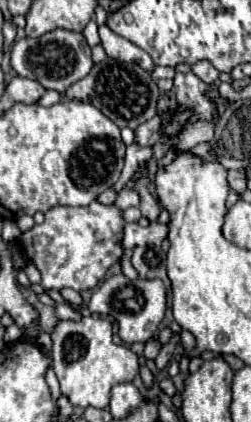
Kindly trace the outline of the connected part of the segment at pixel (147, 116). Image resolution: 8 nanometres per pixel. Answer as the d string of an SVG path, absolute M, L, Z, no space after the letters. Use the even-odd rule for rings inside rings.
M105 58L103 62L95 64L85 78L81 78L79 82L71 84L65 90L65 98L91 102L97 110L109 116L109 120L113 120L119 128L127 126L131 130L135 130L139 124L151 120L157 114L159 94L161 92L147 70L143 70L139 64L127 64L113 58Z

